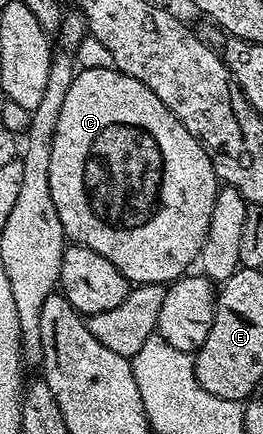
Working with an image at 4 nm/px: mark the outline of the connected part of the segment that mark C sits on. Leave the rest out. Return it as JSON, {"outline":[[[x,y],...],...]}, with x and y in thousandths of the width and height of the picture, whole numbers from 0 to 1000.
{"outline":[[[388,154],[384,159],[304,161],[262,196],[262,214],[247,214],[247,233],[232,242],[232,270],[217,270],[217,297],[194,327],[186,353],[186,445],[202,445],[202,482],[217,482],[217,500],[232,500],[243,544],[270,560],[304,560],[354,583],[384,583],[384,592],[414,592],[445,620],[506,657],[551,652],[612,652],[646,657],[669,643],[715,631],[711,615],[757,594],[757,576],[787,544],[795,528],[795,500],[810,491],[810,463],[817,447],[837,435],[837,419],[817,410],[817,392],[779,353],[779,343],[703,297],[688,279],[658,263],[624,237],[605,230],[597,214],[551,205],[536,187],[490,177],[471,164],[445,164],[433,154]]]}

